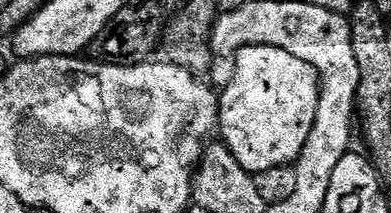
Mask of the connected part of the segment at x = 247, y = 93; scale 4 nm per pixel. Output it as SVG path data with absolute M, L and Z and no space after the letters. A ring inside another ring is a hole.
M257 45L256 47L244 47L241 51L233 54L234 74L230 77L230 82L226 85L226 90L221 90L220 100L218 103L218 123L216 126L217 132L222 132L222 141L226 144L225 152L240 165L245 173L255 175L260 172L268 171L270 168L280 168L289 166L291 163L298 160L298 155L302 150L310 128L314 123L314 113L318 109L318 94L320 92L319 82L316 80L316 74L310 68L308 63L304 63L300 59L296 59L292 55L288 55L288 51L280 51L276 47L268 47L267 45Z

